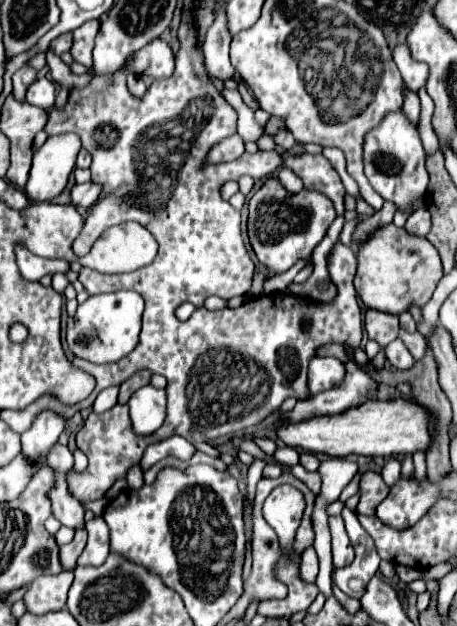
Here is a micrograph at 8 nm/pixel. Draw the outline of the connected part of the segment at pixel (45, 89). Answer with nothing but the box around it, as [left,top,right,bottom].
[26,76,56,110]

